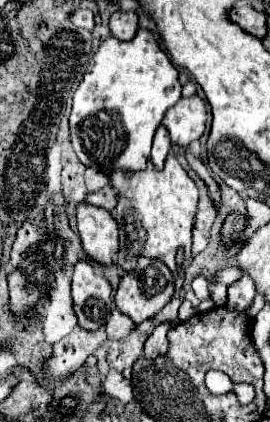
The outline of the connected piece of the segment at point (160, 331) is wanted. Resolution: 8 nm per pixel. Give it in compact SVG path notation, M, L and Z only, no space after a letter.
M161 323L153 329L153 333L147 337L145 341L145 357L153 359L153 357L161 357L167 353L169 341L167 341L167 331L171 329L171 323Z

